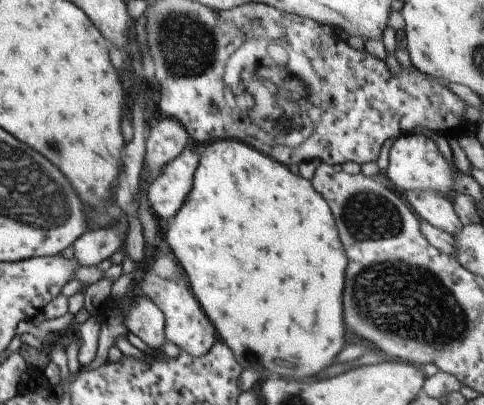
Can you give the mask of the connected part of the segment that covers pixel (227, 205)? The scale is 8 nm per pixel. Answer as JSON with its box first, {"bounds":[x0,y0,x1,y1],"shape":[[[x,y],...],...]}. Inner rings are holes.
{"bounds":[166,140,348,383],"shape":[[[218,140],[203,144],[201,160],[196,168],[194,179],[187,200],[169,222],[166,242],[176,255],[180,270],[188,281],[196,301],[200,304],[200,309],[216,330],[218,340],[224,342],[232,350],[236,363],[243,370],[250,368],[260,374],[259,383],[264,381],[264,378],[272,378],[272,376],[280,376],[286,380],[304,380],[304,378],[314,378],[322,374],[324,370],[328,370],[336,362],[340,350],[346,344],[342,296],[344,296],[344,282],[346,282],[344,272],[348,268],[348,258],[340,242],[340,236],[336,232],[334,216],[328,208],[328,202],[312,188],[312,184],[306,178],[302,178],[300,174],[294,174],[286,165],[279,164],[278,161],[260,153],[256,145],[250,146],[242,141]]]}

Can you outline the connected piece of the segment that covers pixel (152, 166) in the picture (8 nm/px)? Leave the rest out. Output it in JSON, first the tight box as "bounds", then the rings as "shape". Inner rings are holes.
{"bounds":[145,117,191,184],"shape":[[[170,117],[149,128],[145,143],[145,162],[149,184],[167,162],[177,158],[191,141],[180,122]]]}

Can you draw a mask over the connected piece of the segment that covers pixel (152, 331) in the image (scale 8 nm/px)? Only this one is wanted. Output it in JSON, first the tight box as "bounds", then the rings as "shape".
{"bounds":[125,296,167,351],"shape":[[[136,296],[128,306],[125,320],[128,332],[137,336],[150,349],[160,351],[167,341],[164,333],[162,310],[147,297]]]}

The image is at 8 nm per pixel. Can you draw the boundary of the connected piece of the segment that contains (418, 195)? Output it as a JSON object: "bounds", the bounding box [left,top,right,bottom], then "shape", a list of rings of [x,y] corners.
{"bounds":[406,191,463,236],"shape":[[[431,191],[406,192],[408,204],[418,218],[426,220],[439,230],[448,232],[454,236],[463,225],[454,213],[453,202],[448,196]]]}

